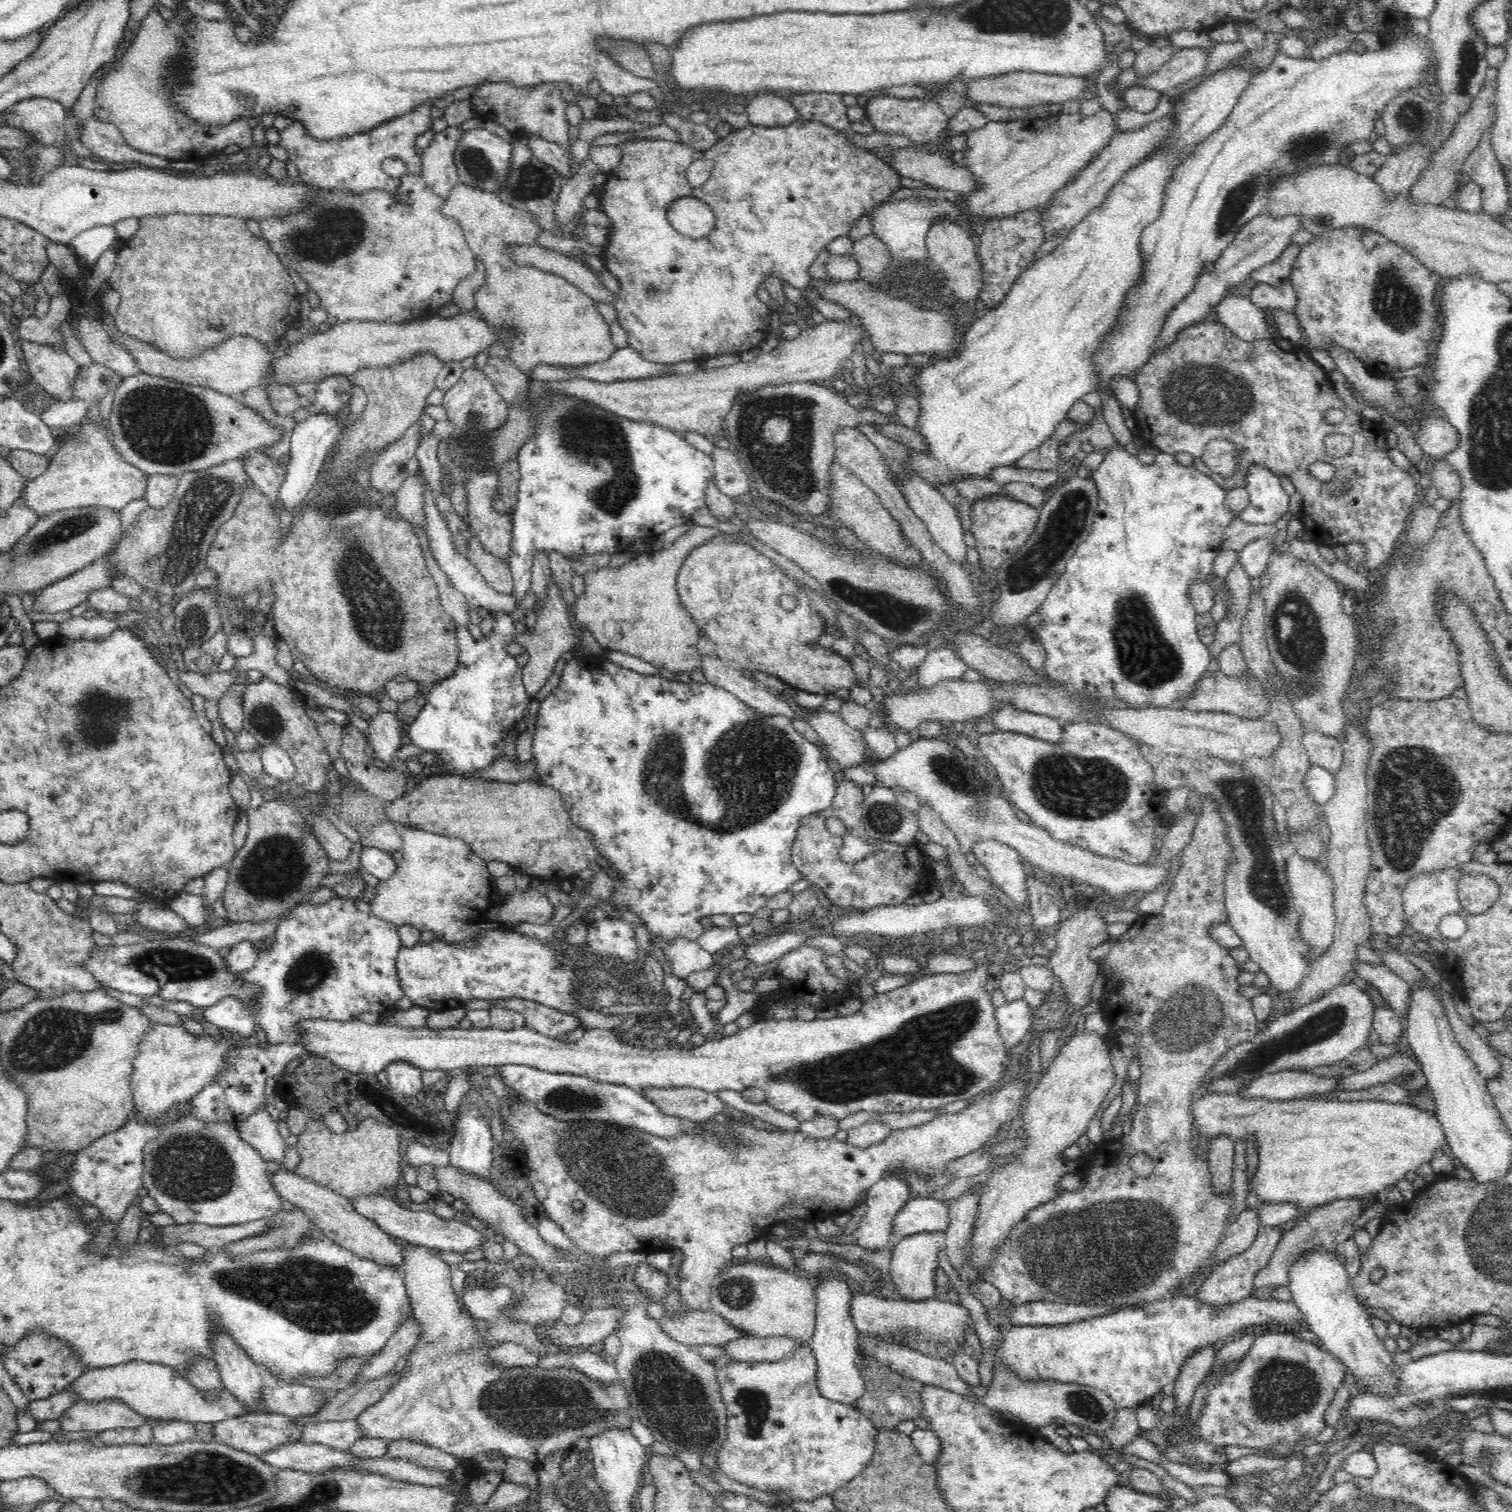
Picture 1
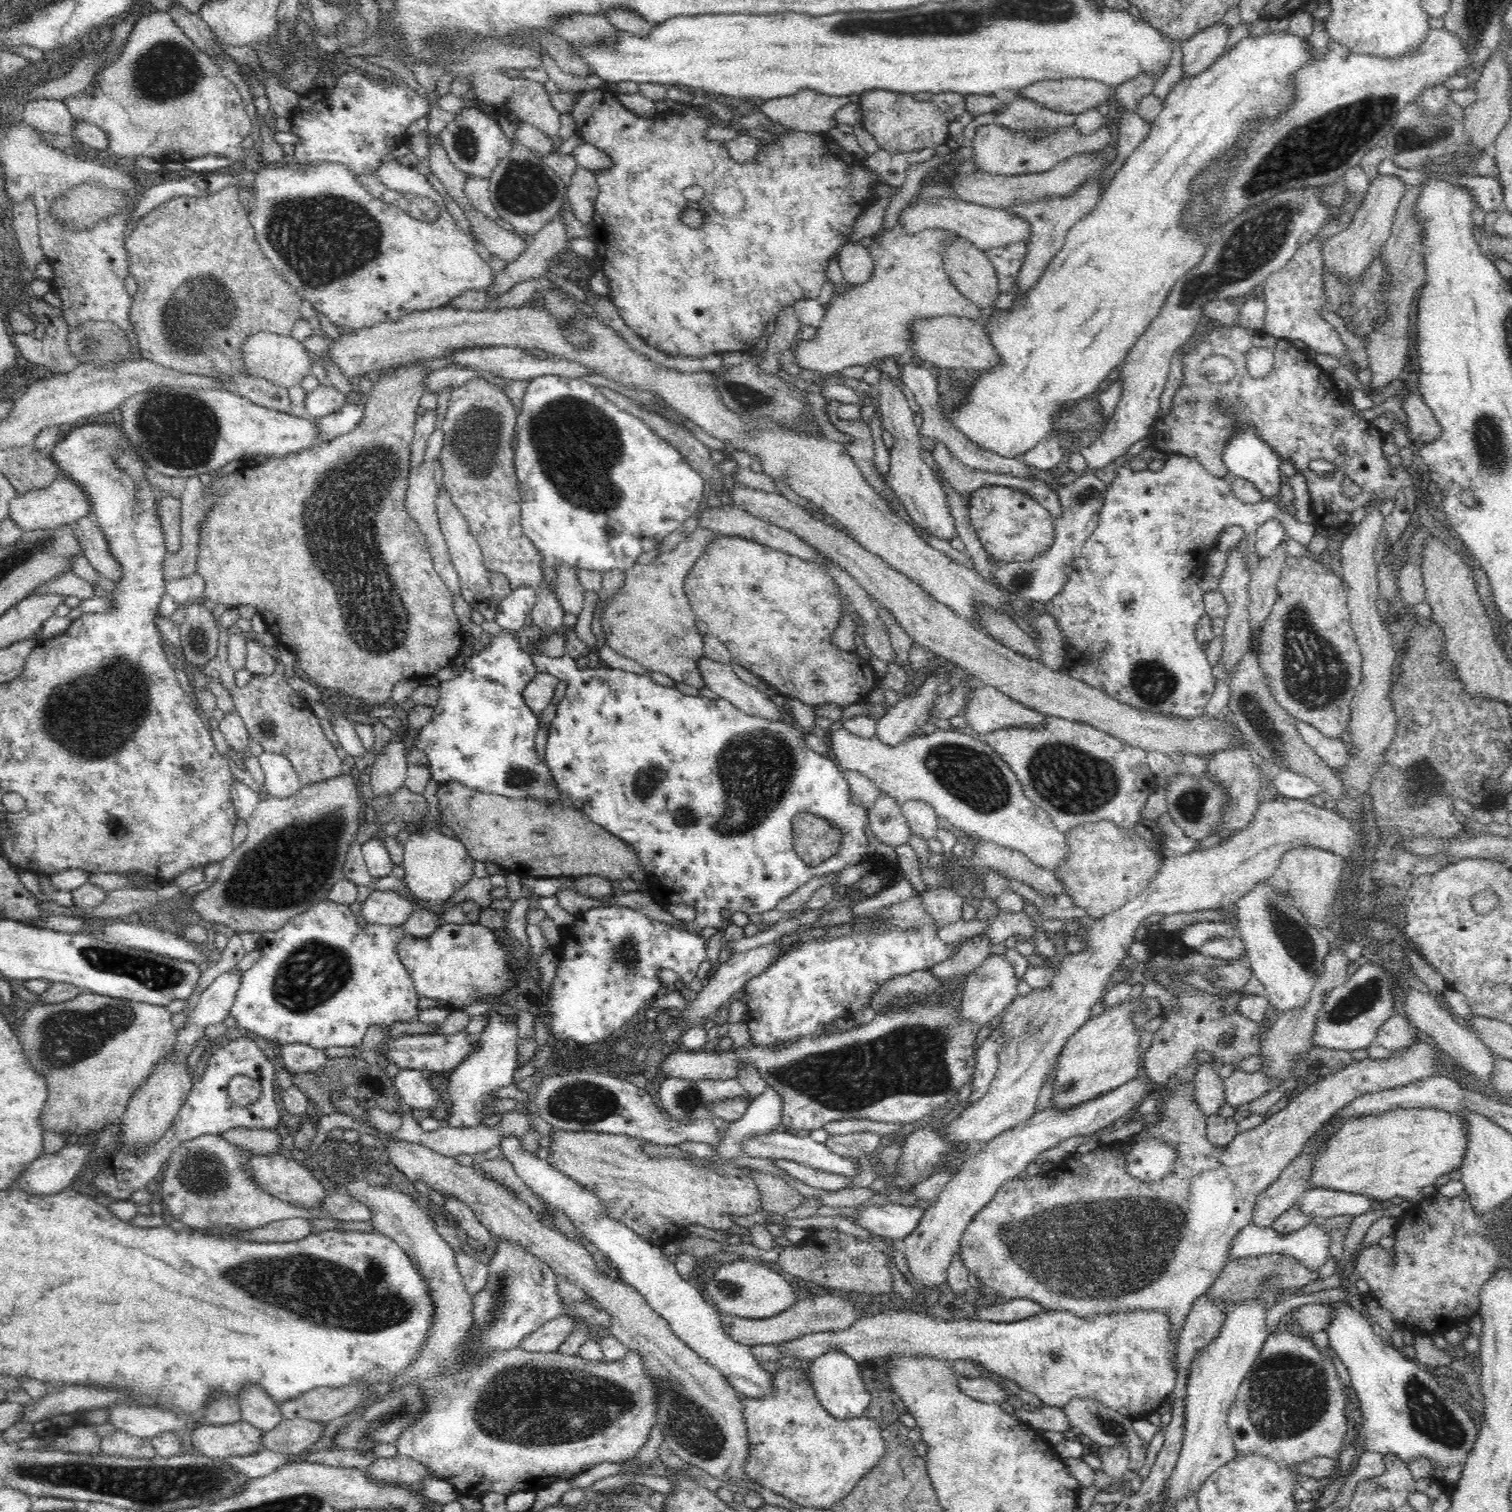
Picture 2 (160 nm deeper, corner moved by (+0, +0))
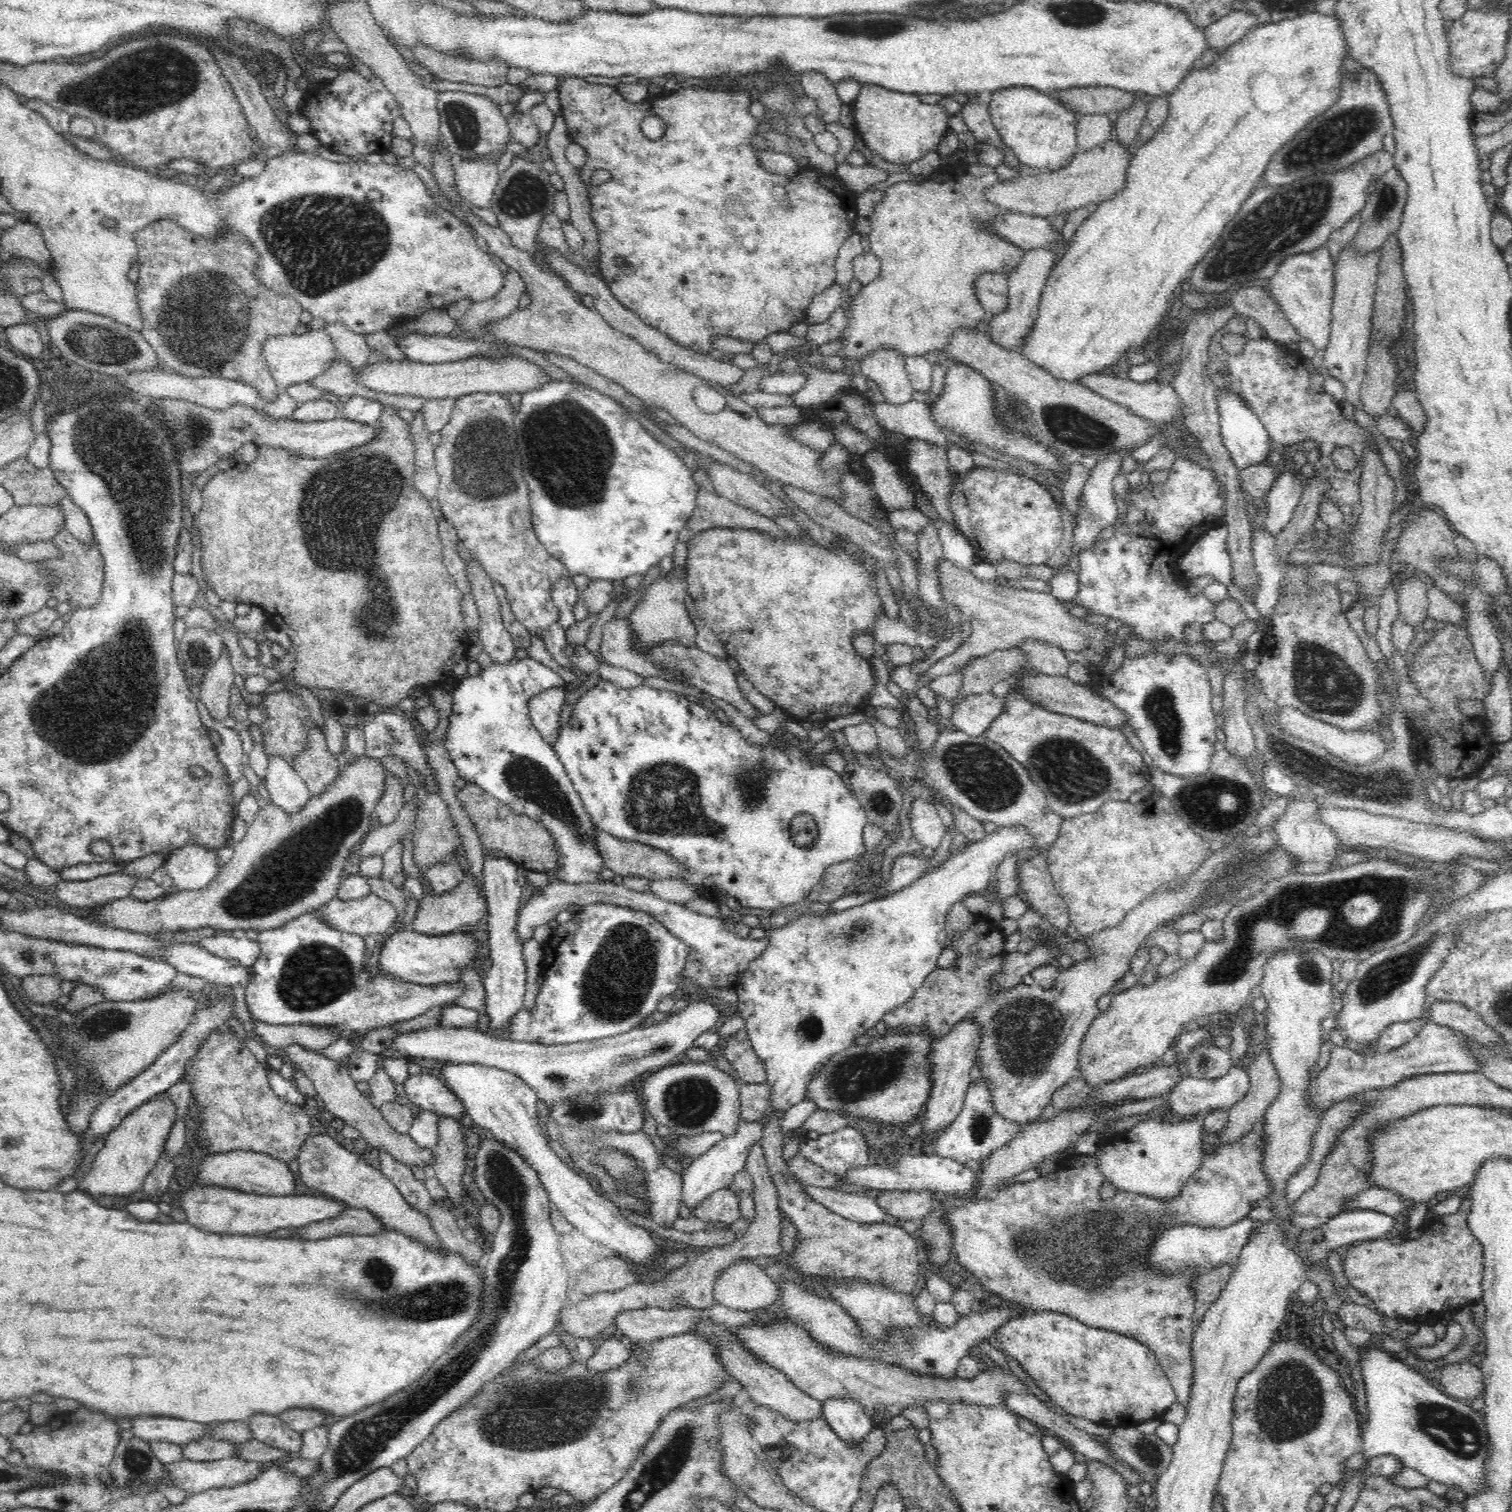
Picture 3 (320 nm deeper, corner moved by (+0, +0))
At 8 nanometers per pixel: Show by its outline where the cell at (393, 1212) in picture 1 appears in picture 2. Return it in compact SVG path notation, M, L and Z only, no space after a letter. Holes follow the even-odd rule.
M204 1134L194 1138L194 1140L186 1140L184 1144L180 1144L166 1160L169 1164L163 1172L162 1200L170 1209L174 1218L181 1220L186 1227L196 1229L212 1229L229 1226L234 1232L242 1230L250 1230L250 1228L262 1228L270 1222L278 1222L278 1220L286 1220L286 1218L305 1218L305 1219L324 1219L326 1220L344 1220L344 1222L354 1222L354 1220L371 1220L371 1210L362 1204L359 1200L354 1200L346 1192L338 1191L334 1196L327 1196L322 1204L315 1209L308 1209L294 1206L293 1204L284 1202L272 1196L269 1192L264 1192L260 1188L251 1174L249 1174L249 1166L245 1164L248 1152L244 1149L237 1148L234 1144L226 1141L223 1136Z

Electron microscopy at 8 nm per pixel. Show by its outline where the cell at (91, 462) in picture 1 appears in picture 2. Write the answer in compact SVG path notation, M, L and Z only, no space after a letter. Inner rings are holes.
M65 474L56 476L48 488L34 488L34 490L17 496L9 504L8 517L25 532L30 530L54 530L62 526L73 525L79 518L91 513L89 498L81 488Z

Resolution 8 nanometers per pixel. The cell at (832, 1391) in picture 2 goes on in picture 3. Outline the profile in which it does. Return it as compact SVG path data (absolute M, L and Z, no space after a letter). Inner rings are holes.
M832 1398L822 1404L823 1417L827 1423L851 1446L860 1446L868 1436L868 1432L874 1428L873 1422L858 1401Z

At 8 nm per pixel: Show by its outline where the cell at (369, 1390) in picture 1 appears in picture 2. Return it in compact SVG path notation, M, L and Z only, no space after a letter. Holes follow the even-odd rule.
M305 1418L283 1419L274 1430L262 1435L263 1448L290 1455L309 1452L321 1438L326 1423Z

